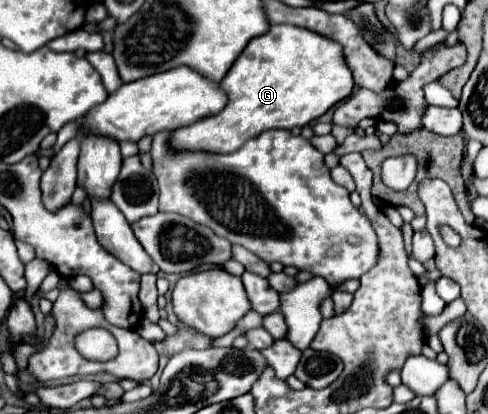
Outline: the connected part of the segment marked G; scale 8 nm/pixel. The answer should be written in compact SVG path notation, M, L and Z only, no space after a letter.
M277 24L271 26L263 36L253 38L245 50L239 54L227 76L219 82L219 88L227 94L229 102L227 106L209 118L203 118L195 124L189 124L185 128L175 130L169 136L171 150L179 152L215 152L215 154L229 154L239 150L247 140L253 136L259 136L265 130L283 128L291 130L295 126L303 128L311 124L315 118L323 116L331 106L345 100L353 92L353 76L349 68L343 62L341 46L329 38L323 38L315 32L309 32L305 28L289 26L289 24Z

